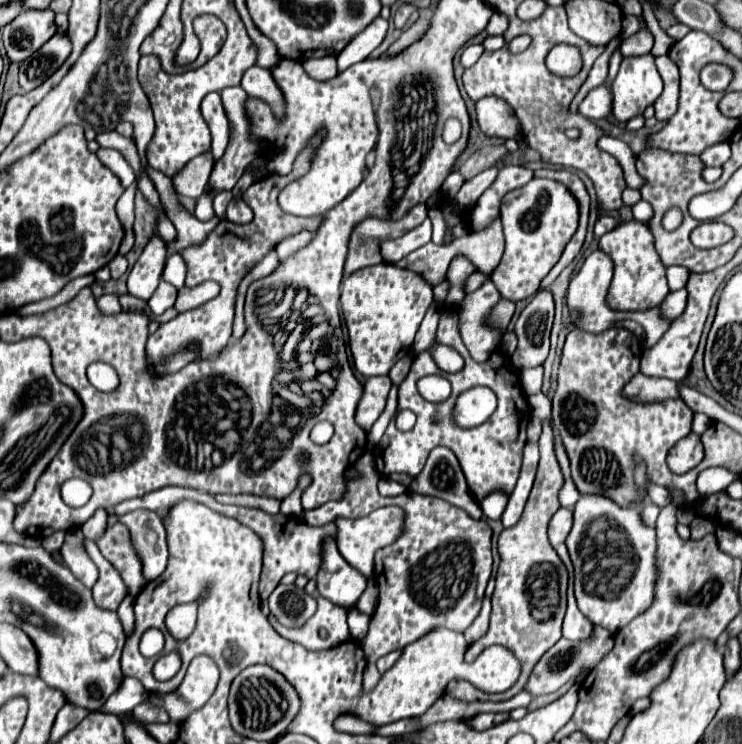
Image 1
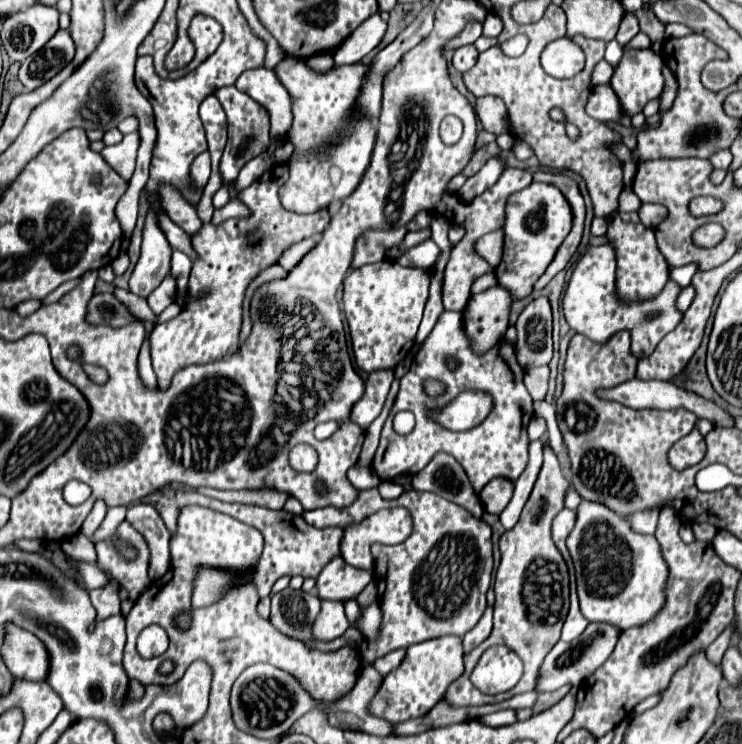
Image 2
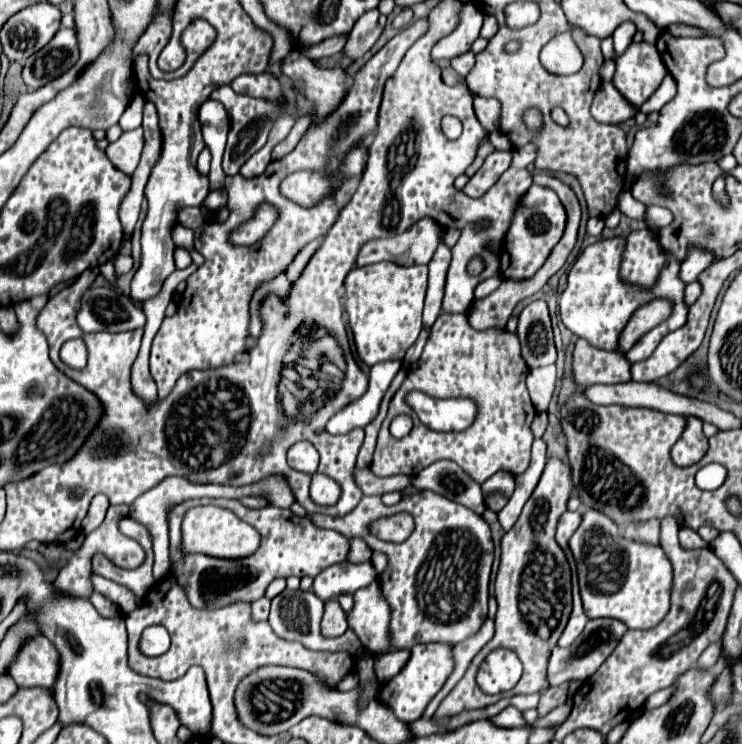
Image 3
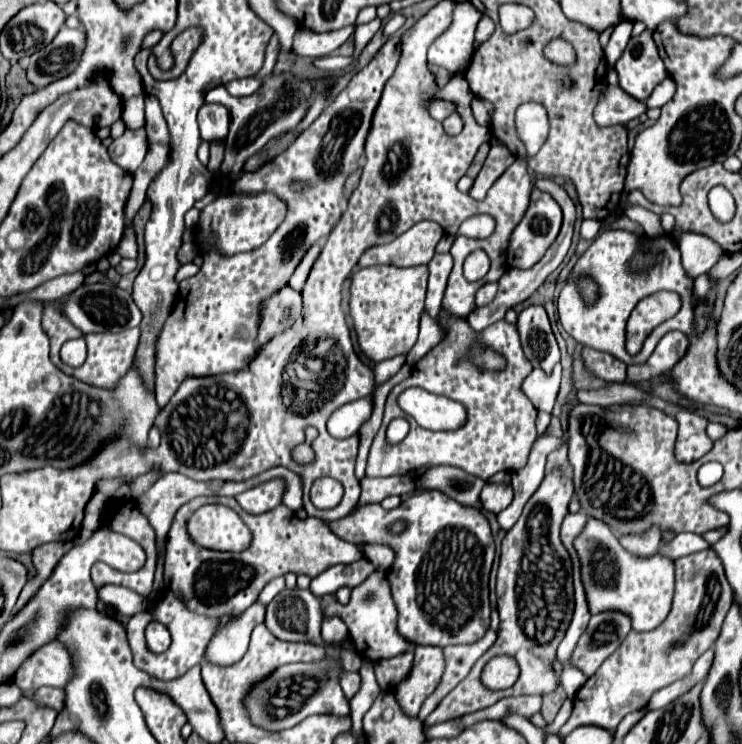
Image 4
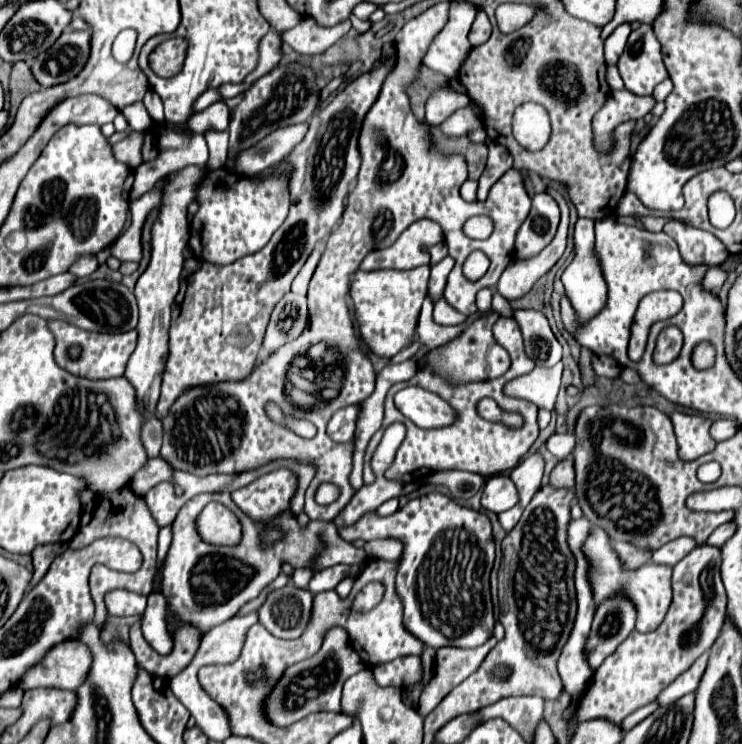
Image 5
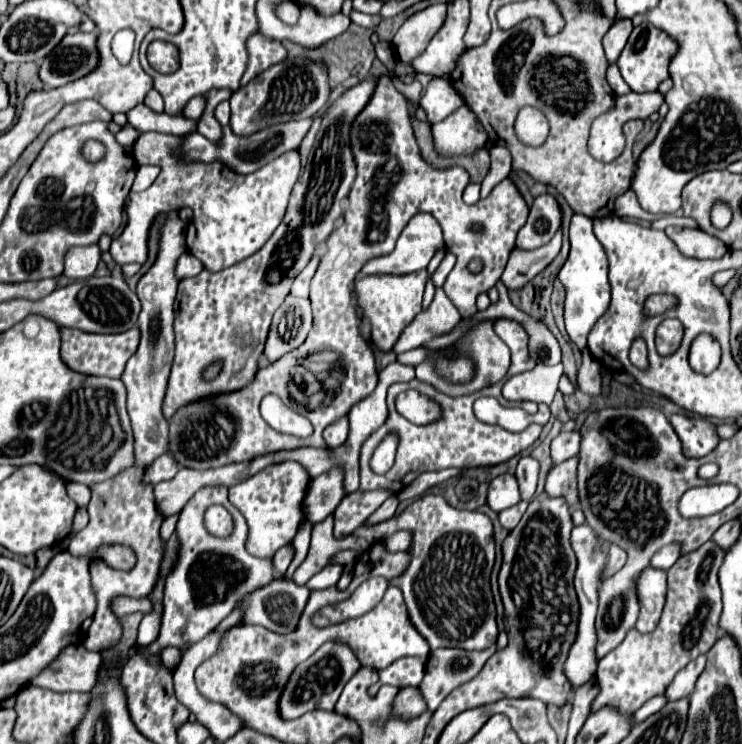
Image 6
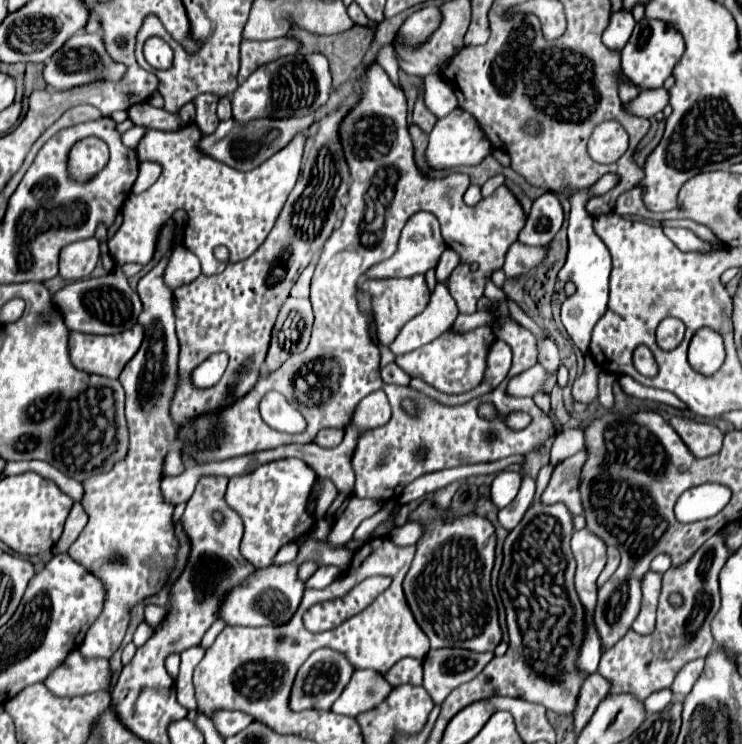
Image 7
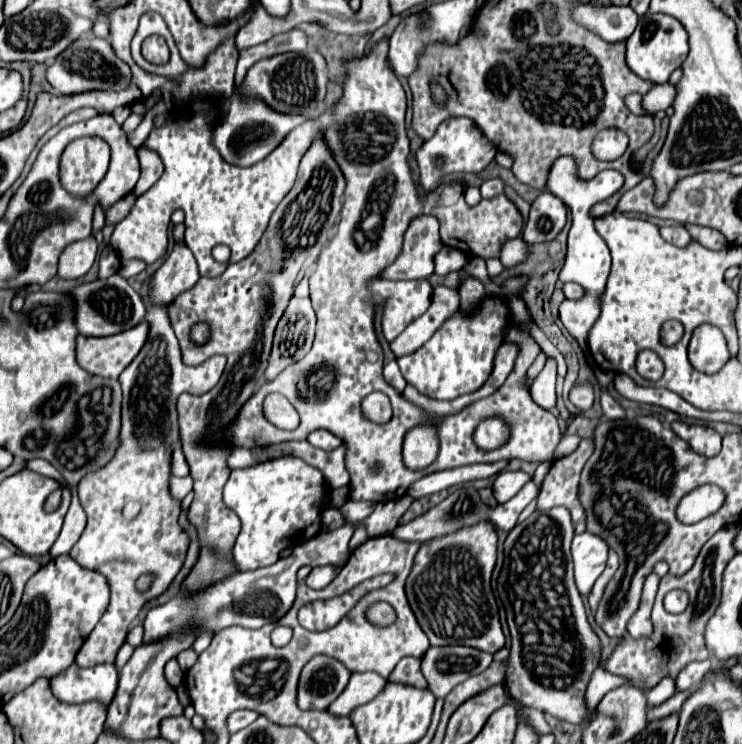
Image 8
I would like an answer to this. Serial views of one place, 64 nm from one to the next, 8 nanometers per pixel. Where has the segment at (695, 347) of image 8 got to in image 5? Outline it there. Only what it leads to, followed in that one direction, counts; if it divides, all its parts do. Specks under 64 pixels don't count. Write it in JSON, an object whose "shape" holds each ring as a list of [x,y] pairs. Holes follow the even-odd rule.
{"shape":[[[701,342],[696,346],[692,354],[692,364],[699,370],[705,370],[713,366],[716,351],[709,342]]]}

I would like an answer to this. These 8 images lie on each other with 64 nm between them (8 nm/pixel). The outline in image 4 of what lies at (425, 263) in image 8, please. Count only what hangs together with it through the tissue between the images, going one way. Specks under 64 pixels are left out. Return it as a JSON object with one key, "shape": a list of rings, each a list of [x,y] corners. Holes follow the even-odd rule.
{"shape":[[[430,220],[418,222],[410,230],[400,234],[396,240],[368,248],[360,256],[358,266],[366,268],[372,264],[392,264],[392,266],[406,268],[406,266],[428,264],[434,256],[440,238],[442,238],[440,224]]]}

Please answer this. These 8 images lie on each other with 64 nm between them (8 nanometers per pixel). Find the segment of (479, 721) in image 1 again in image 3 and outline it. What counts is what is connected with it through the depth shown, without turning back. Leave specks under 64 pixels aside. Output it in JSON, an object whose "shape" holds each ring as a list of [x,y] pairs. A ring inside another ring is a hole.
{"shape":[[[512,706],[506,708],[506,710],[502,710],[496,718],[490,718],[490,722],[496,724],[496,726],[508,726],[508,728],[522,728],[522,726],[528,726],[526,720],[522,718],[520,710],[516,710],[516,708],[512,708]]]}

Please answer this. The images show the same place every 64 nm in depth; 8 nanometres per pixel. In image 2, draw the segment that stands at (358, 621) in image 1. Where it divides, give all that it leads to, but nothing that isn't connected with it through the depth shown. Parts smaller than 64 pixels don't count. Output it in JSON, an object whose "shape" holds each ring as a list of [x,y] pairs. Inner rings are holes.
{"shape":[[[348,600],[348,602],[344,602],[344,608],[346,608],[346,616],[348,616],[350,626],[356,628],[358,618],[360,618],[360,608],[358,608],[358,604],[356,604],[354,600]]]}

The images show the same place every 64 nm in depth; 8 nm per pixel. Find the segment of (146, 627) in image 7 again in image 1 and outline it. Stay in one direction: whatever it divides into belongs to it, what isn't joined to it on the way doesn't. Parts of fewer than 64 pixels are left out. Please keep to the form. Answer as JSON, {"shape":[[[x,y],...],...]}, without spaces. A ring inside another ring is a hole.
{"shape":[[[150,628],[144,632],[142,640],[140,640],[140,652],[144,656],[158,656],[164,648],[164,636],[160,630],[156,628]]]}

